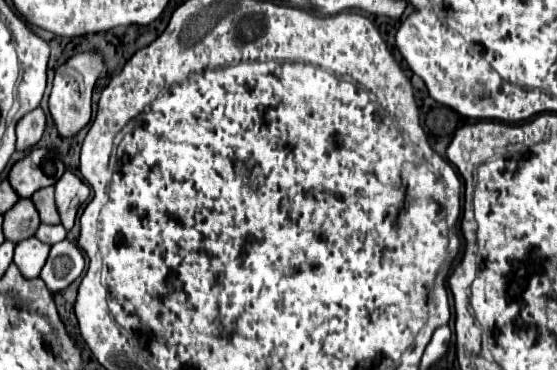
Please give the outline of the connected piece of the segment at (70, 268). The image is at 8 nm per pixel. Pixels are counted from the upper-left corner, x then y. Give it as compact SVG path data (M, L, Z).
M65 238L51 246L47 264L41 270L41 278L51 292L59 292L65 290L73 280L77 280L83 268L85 268L85 258L79 246Z

